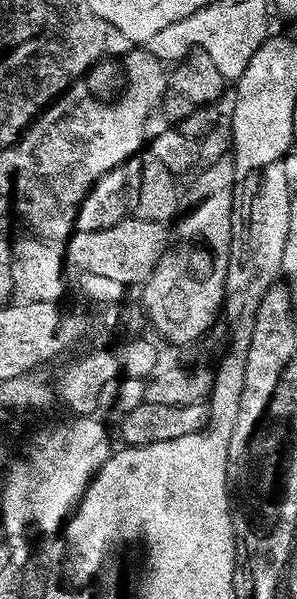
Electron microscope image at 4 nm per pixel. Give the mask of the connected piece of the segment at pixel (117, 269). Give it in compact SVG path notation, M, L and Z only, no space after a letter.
M122 218L110 228L74 232L64 245L63 256L70 269L78 268L81 272L89 272L90 277L106 276L126 286L141 286L165 253L165 228L164 223L156 220Z

